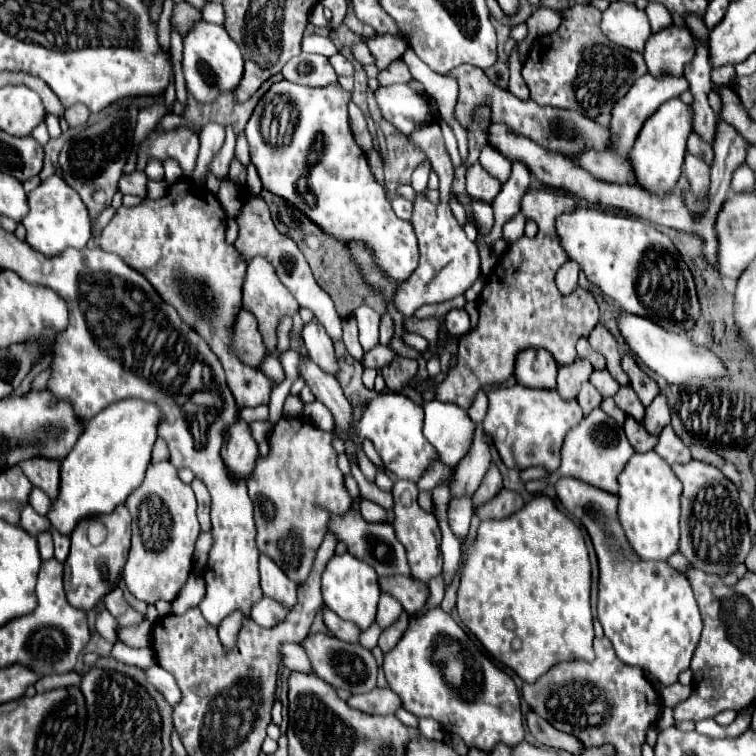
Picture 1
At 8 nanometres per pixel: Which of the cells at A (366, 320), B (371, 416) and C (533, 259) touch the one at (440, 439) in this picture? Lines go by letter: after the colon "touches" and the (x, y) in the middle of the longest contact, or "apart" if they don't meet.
A: apart
B: touches (426, 437)
C: touches (453, 402)

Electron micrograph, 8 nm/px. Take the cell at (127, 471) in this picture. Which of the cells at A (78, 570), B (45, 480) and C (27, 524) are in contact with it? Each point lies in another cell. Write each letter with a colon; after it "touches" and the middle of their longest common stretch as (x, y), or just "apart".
A: touches (76, 525)
B: touches (59, 481)
C: touches (48, 521)

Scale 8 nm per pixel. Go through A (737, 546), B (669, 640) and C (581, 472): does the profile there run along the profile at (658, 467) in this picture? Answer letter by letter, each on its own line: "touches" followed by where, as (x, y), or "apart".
A: touches (680, 504)
B: touches (628, 538)
C: touches (622, 471)

